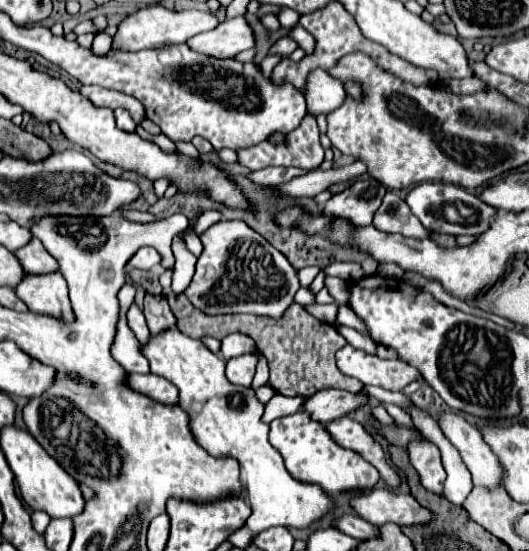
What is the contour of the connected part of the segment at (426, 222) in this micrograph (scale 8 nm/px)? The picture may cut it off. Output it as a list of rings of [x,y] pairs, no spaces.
[[[422,182],[416,184],[410,194],[406,196],[406,204],[410,206],[412,214],[422,222],[424,228],[444,234],[470,234],[478,236],[488,230],[492,216],[496,216],[496,208],[484,204],[480,198],[470,194],[468,190],[452,184],[438,184],[438,182]]]

